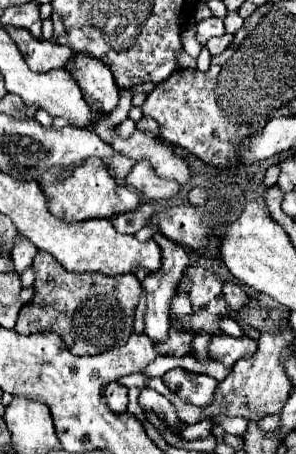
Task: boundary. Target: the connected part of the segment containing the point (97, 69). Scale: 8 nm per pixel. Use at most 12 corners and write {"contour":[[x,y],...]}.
{"contour":[[87,53],[65,69],[95,111],[111,113],[119,89],[111,71]]}

